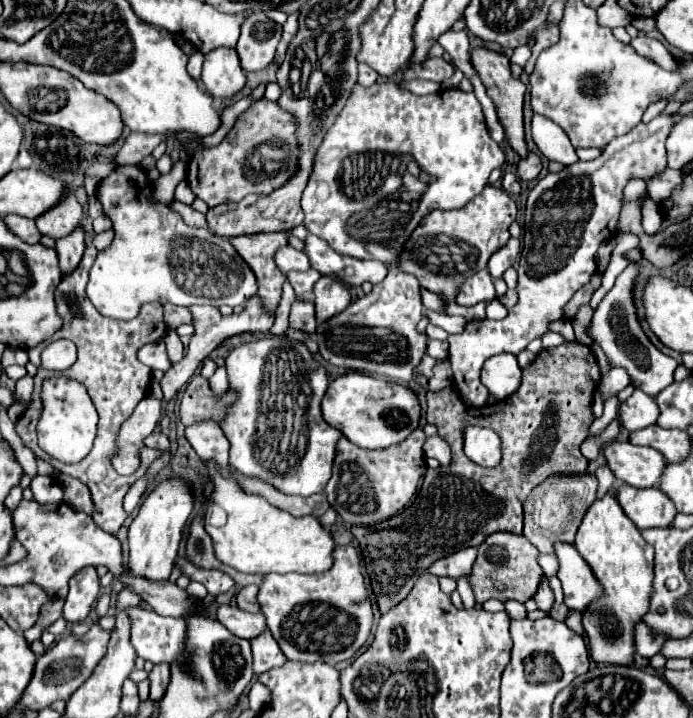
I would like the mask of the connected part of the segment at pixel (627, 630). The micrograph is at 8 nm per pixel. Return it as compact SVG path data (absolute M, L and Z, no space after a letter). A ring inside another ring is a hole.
M611 490L605 498L593 502L593 506L587 510L575 536L575 548L593 570L599 584L603 586L603 594L597 596L593 602L589 602L587 608L583 610L583 630L585 630L585 636L589 638L589 654L593 662L631 666L635 658L635 626L643 622L643 616L651 608L653 576L655 576L653 574L653 548L643 540L639 528L633 526L633 522L623 514L623 510L615 506L615 498L611 498L611 494L615 492Z

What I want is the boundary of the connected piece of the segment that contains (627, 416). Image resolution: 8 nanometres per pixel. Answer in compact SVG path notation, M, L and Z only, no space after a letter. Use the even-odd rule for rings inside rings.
M635 390L633 396L629 396L625 402L619 404L619 422L623 428L641 430L657 422L659 408L651 396L643 394L641 390Z

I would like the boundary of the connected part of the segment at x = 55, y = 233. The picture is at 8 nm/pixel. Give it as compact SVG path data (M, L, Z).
M71 188L71 198L67 198L67 202L61 202L59 206L55 206L55 210L49 210L49 214L43 214L43 218L35 220L41 234L59 240L59 238L69 236L75 228L81 226L83 208L75 200L73 190L75 188Z

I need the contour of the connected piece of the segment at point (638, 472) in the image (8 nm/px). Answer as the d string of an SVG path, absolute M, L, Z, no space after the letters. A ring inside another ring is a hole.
M619 440L605 444L603 454L615 478L635 488L659 486L663 466L667 464L659 450L647 446L635 446Z

